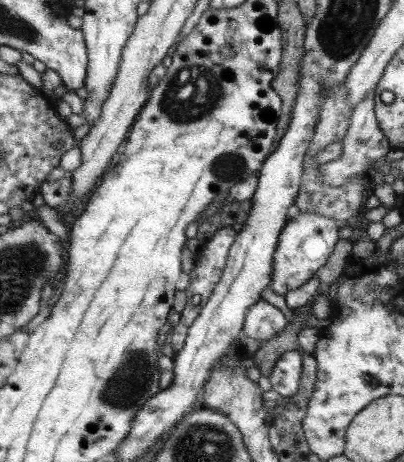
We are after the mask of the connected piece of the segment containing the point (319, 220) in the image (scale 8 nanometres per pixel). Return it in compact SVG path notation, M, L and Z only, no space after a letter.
M293 210L292 220L284 227L275 255L275 272L270 286L271 295L285 297L290 290L299 289L326 265L335 245L340 240L340 227L335 219L315 211Z

